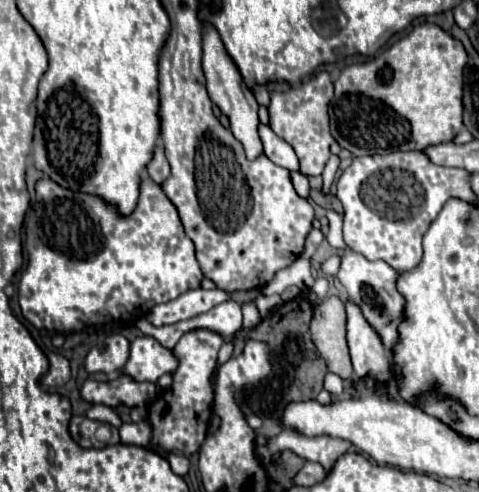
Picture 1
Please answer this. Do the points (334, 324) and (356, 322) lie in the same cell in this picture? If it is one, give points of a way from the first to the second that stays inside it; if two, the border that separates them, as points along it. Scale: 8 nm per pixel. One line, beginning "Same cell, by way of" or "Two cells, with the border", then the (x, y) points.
Two cells, with the border (344, 300), (346, 310), (346, 341), (350, 352), (355, 378)

